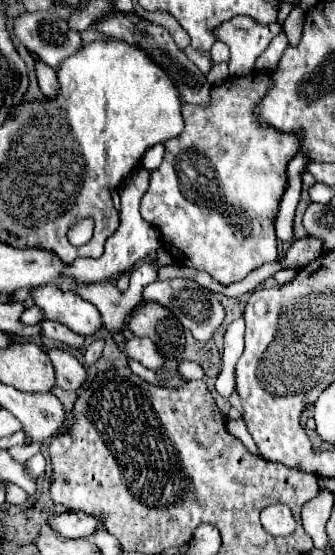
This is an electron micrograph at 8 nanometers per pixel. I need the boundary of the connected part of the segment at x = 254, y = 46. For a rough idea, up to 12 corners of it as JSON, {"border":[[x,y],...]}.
{"border":[[237,16],[213,28],[231,50],[231,76],[253,72],[255,60],[283,32],[279,22]]}

